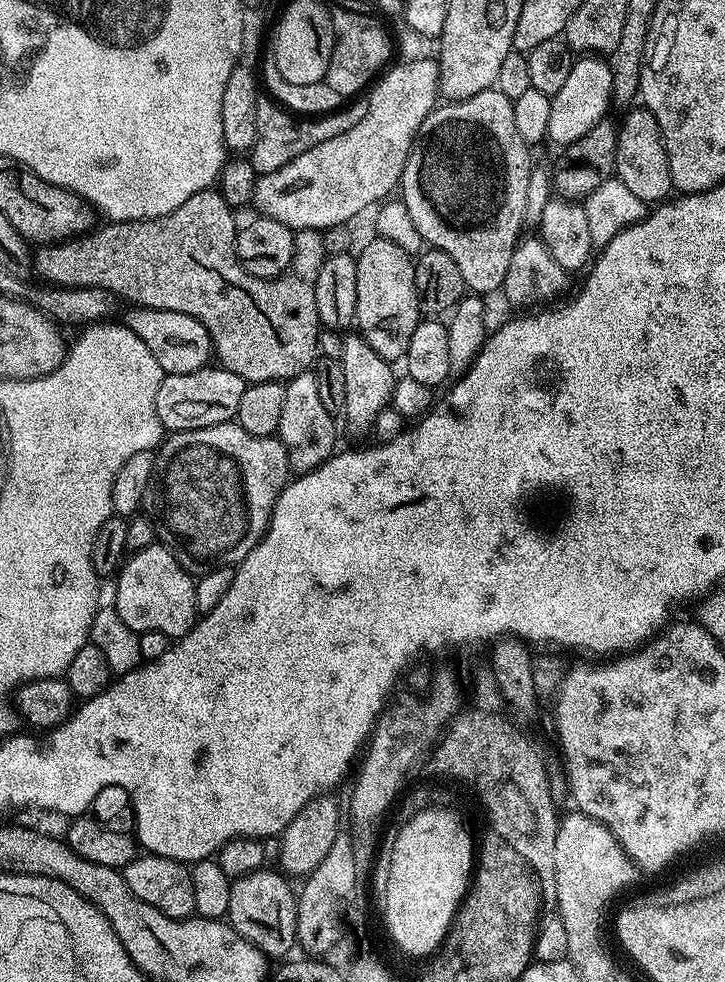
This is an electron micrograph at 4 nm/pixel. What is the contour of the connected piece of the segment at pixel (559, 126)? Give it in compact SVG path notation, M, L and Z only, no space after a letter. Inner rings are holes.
M584 54L581 58L573 59L570 75L567 76L562 90L552 96L550 106L550 130L548 140L551 143L567 146L578 142L582 134L589 133L593 126L598 126L598 122L604 116L609 115L613 107L612 98L612 66L607 59L596 54Z

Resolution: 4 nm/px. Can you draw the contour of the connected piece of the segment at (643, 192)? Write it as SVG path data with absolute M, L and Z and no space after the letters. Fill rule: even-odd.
M636 106L619 121L620 133L618 134L618 158L614 176L626 184L638 199L648 206L663 202L673 195L670 166L666 158L666 146L662 138L662 130L647 108Z

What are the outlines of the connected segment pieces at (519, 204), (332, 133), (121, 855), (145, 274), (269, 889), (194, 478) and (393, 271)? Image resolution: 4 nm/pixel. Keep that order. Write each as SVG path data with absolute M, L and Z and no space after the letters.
M495 90L479 92L465 100L441 103L439 106L433 108L431 114L424 119L420 131L416 134L416 140L412 144L408 161L404 167L404 173L400 175L398 196L399 199L406 202L406 210L410 210L410 218L414 218L414 226L418 226L418 234L422 234L425 245L450 254L450 258L454 258L454 262L458 262L458 270L462 270L464 286L469 293L499 293L503 289L506 270L510 270L510 254L514 254L517 244L522 239L520 227L526 224L527 187L530 183L530 176L534 171L532 156L528 152L531 152L530 145L524 141L522 134L518 134L518 126L514 123L514 106L512 105L512 100L506 98L506 94Z
M267 95L258 98L258 138L250 153L252 169L260 176L270 174L274 170L282 170L286 162L294 162L306 150L318 146L318 142L326 142L330 138L338 138L338 134L346 134L346 130L354 130L362 118L368 113L368 101L356 98L349 106L341 107L339 112L329 112L319 118L297 118L287 108L276 103Z
M111 784L98 790L98 798L94 798L90 811L75 817L68 828L66 842L82 858L90 862L98 862L98 866L124 869L138 855L136 843L136 815L132 809L130 794L122 786Z
M210 187L198 194L194 194L190 198L186 198L186 202L182 202L182 206L178 206L178 210L174 210L169 216L159 216L157 220L117 220L115 222L104 222L104 225L101 223L99 226L93 227L91 232L85 232L83 236L73 236L55 244L45 244L37 247L34 252L34 260L36 256L36 272L41 276L37 277L49 285L61 288L101 288L102 290L110 290L117 298L121 298L126 302L127 300L133 300L133 305L141 308L165 308L166 310L174 310L178 314L190 314L194 318L201 320L208 332L211 333L215 347L218 349L218 360L220 356L219 363L223 367L241 376L248 384L261 384L262 382L270 382L271 380L287 382L298 374L309 371L318 360L322 325L320 315L318 314L316 283L318 282L318 274L322 271L324 261L329 257L326 250L326 242L324 241L324 233L319 228L299 229L295 233L296 250L292 255L288 271L283 276L278 276L274 280L263 280L254 274L250 274L240 265L240 259L236 253L238 223L236 224L235 215L237 216L237 213L234 211L232 205L226 202L226 198L222 193L215 187Z
M268 871L251 872L250 875L233 879L230 890L230 910L226 920L234 930L238 930L238 934L242 934L242 938L246 938L246 942L262 950L265 956L287 957L289 955L287 952L297 947L297 893L287 884L289 881L279 871Z
M235 422L219 424L218 426L206 426L198 430L182 432L173 440L176 441L172 444L172 453L169 454L168 461L166 461L165 464L163 461L162 471L158 476L158 488L160 484L159 527L163 529L163 531L165 528L165 530L176 539L177 545L175 544L175 547L179 549L185 557L188 555L190 559L197 560L198 563L204 564L203 566L235 566L239 564L240 561L246 558L246 554L250 554L250 550L254 550L256 543L264 537L264 531L268 529L268 523L272 517L276 499L280 497L280 491L288 484L290 479L290 463L288 461L289 449L287 445L276 436L255 436L254 434L250 434L241 424Z
M377 238L355 257L358 270L358 306L355 325L367 342L389 362L408 353L410 337L420 325L422 313L416 293L416 262L402 246Z

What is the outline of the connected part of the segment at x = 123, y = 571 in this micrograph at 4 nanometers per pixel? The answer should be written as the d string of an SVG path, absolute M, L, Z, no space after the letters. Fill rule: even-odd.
M153 542L145 548L135 549L115 577L114 607L130 630L138 633L158 630L170 638L179 638L196 624L196 580L180 565L181 557L169 548Z

